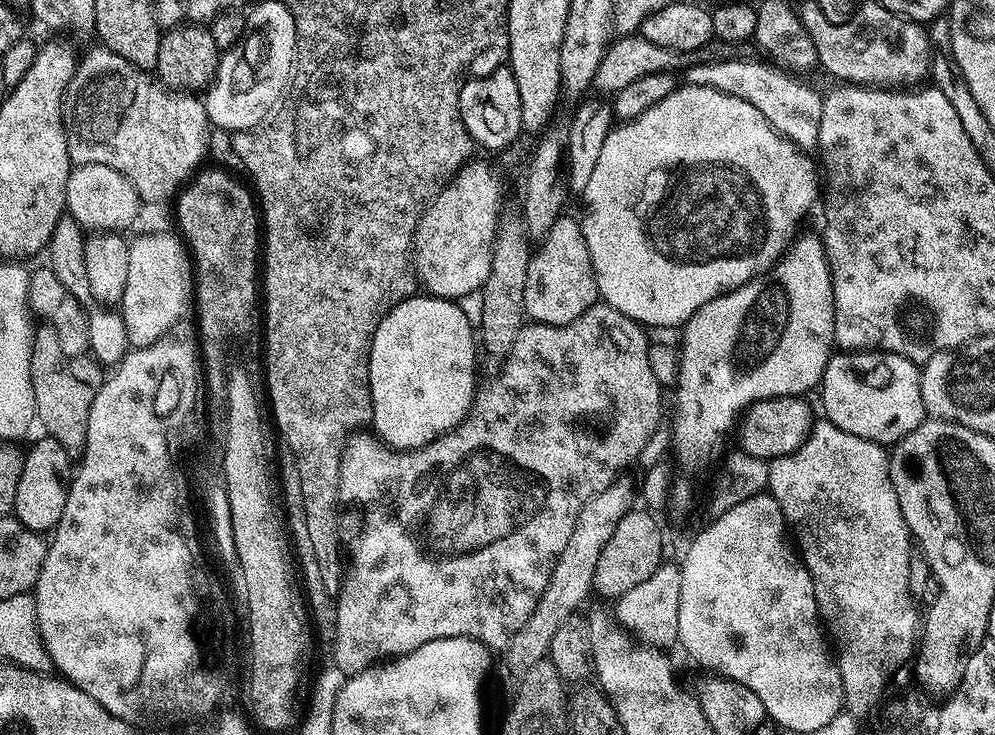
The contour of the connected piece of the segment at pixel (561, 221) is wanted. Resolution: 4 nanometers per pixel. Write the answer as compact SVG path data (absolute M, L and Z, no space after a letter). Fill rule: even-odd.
M568 215L559 216L552 229L542 237L540 248L538 244L530 258L530 270L526 270L524 314L529 321L538 324L562 326L574 322L574 318L597 303L600 295L580 220Z

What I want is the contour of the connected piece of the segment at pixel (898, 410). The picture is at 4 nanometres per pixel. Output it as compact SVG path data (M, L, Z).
M837 351L829 360L824 377L820 379L818 393L824 403L823 415L838 430L846 430L846 434L854 434L858 438L866 438L875 444L891 446L896 444L910 430L917 428L926 419L922 402L922 386L920 385L920 368L917 361L907 360L898 354L889 352L849 352Z

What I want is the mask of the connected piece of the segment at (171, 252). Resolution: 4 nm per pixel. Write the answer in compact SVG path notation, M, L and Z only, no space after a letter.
M149 232L135 236L135 239L131 239L128 248L129 277L126 278L126 290L123 291L120 313L126 326L129 347L141 348L152 345L171 325L187 315L186 310L191 307L194 298L194 266L187 245L177 233Z

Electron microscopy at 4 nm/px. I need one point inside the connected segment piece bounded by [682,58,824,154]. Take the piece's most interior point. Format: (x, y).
(795, 109)

